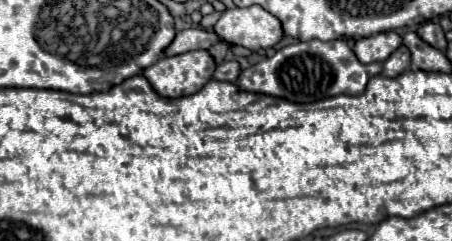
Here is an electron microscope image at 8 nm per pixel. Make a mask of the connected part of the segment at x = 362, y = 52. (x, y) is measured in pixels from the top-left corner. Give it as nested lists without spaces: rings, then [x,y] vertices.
[[[385,31],[359,39],[355,43],[355,55],[361,63],[383,63],[399,45],[401,37],[395,31]]]

